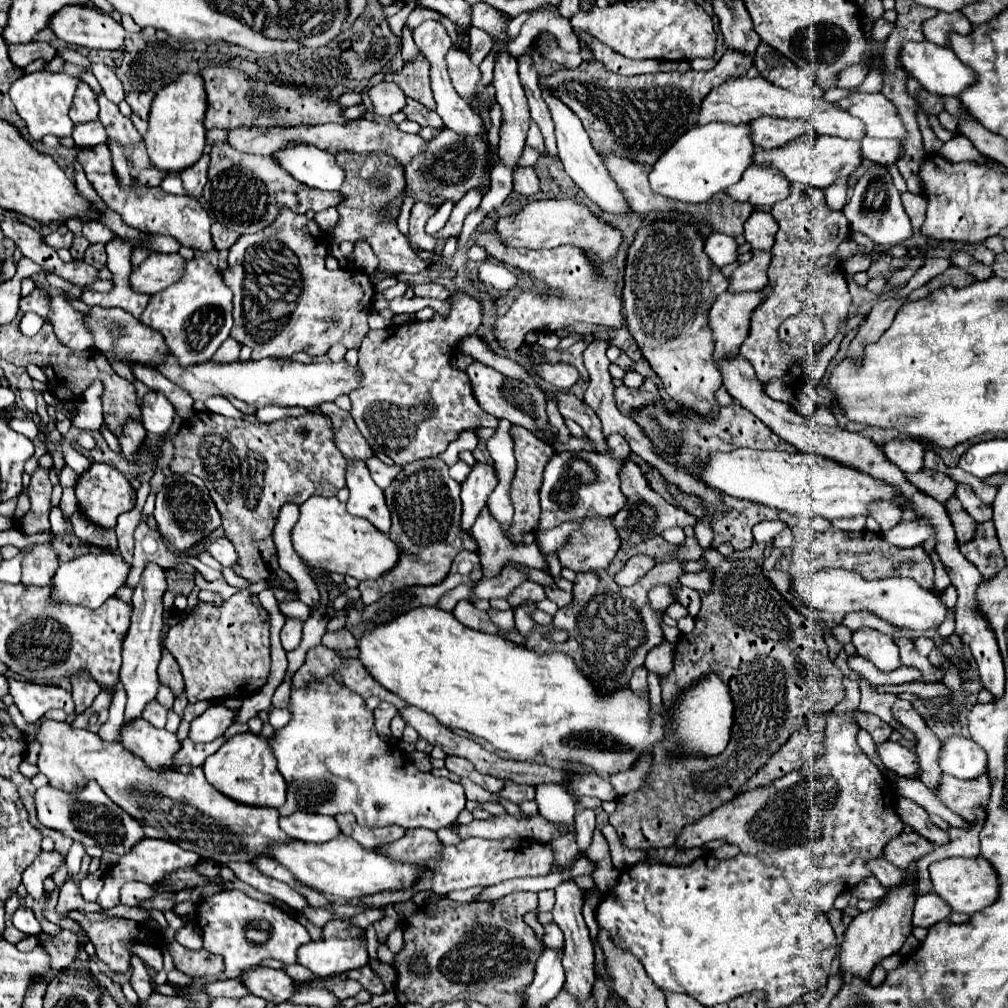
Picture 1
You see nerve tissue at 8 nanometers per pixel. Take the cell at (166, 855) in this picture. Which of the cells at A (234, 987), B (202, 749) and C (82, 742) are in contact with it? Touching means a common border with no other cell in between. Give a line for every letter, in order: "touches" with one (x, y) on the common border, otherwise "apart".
A: apart
B: apart
C: touches (176, 844)

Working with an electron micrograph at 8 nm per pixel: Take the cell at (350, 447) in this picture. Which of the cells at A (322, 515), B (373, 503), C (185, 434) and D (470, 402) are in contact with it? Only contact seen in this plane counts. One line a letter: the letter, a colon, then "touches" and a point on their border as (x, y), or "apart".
A: apart
B: touches (357, 459)
C: touches (332, 435)
D: touches (360, 432)

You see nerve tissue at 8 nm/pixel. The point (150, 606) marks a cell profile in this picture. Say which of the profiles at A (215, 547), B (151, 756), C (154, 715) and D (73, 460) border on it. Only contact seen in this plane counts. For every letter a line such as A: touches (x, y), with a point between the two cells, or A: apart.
A: apart
B: touches (132, 721)
C: touches (145, 707)
D: apart

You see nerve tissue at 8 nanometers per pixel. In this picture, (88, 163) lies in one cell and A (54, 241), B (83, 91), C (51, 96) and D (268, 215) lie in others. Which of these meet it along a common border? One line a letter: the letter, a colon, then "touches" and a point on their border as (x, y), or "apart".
A: apart
B: apart
C: apart
D: touches (207, 210)

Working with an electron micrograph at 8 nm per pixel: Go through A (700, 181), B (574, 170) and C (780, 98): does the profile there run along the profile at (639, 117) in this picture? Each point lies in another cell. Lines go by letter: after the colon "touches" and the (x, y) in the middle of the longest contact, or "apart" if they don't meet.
A: touches (673, 144)
B: touches (575, 114)
C: touches (711, 90)

